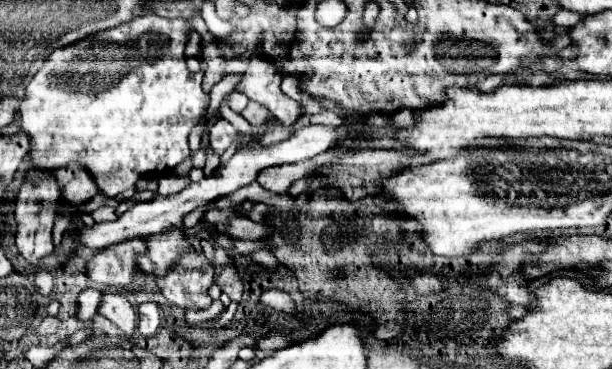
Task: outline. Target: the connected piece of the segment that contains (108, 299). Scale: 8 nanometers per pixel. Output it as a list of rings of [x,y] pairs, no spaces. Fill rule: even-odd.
[[[103,295],[103,303],[99,307],[99,313],[111,319],[127,337],[133,335],[137,327],[137,311],[135,305],[125,295]]]

